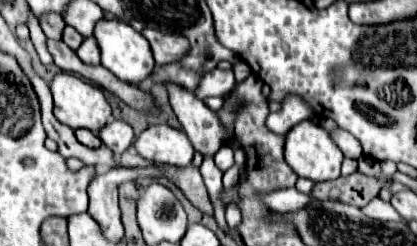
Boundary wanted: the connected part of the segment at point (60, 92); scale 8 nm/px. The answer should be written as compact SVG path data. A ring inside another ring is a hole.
M58 72L54 76L54 80L50 82L50 92L52 92L52 98L54 98L54 116L58 118L58 122L70 126L76 130L76 138L78 142L82 142L84 146L90 146L90 148L98 148L102 142L100 138L96 136L96 132L106 126L106 122L112 118L112 110L110 110L110 104L106 102L102 90L94 84L88 84L84 80L80 80L78 76L74 74L68 74L68 72Z

